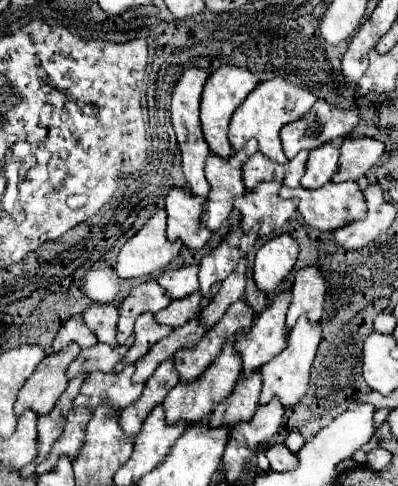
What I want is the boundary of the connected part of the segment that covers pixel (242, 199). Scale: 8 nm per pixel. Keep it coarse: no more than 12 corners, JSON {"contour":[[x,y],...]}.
{"contour":[[258,184],[234,200],[248,232],[260,236],[280,228],[296,212],[296,200],[282,200],[282,184]]}

